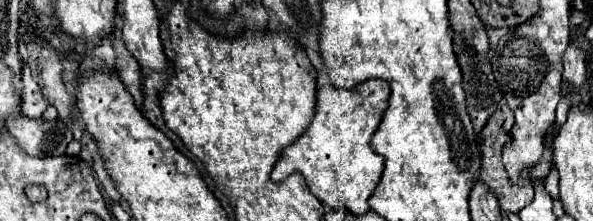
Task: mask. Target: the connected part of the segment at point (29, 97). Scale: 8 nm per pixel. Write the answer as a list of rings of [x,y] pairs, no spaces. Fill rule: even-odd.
[[[27,64],[23,68],[23,86],[25,86],[25,90],[23,90],[23,94],[25,94],[23,96],[23,114],[27,118],[41,118],[41,114],[47,110],[49,104],[47,104],[45,96],[41,94],[39,84],[33,82]]]

